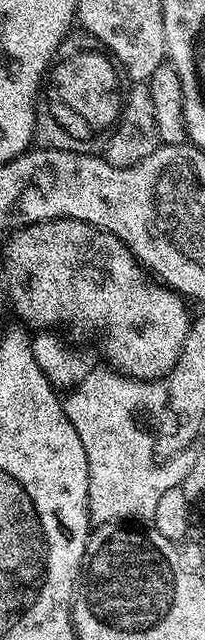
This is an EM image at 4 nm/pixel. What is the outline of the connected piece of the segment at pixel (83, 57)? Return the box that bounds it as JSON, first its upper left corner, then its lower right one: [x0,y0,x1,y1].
[46,49,122,136]

